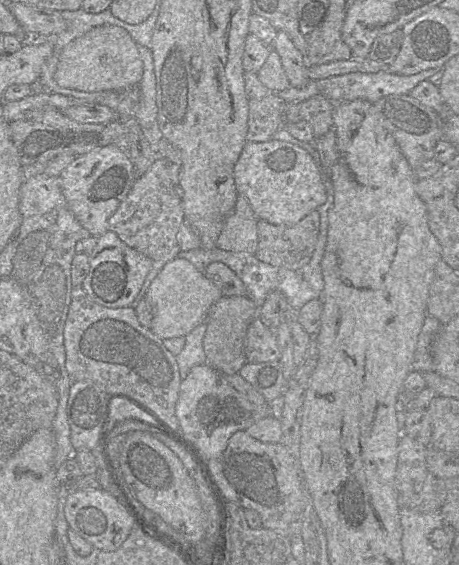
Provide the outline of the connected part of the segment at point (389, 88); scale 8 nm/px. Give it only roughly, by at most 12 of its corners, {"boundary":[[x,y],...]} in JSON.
{"boundary":[[443,67],[410,76],[347,73],[277,93],[286,103],[322,95],[373,104],[409,94]]}

